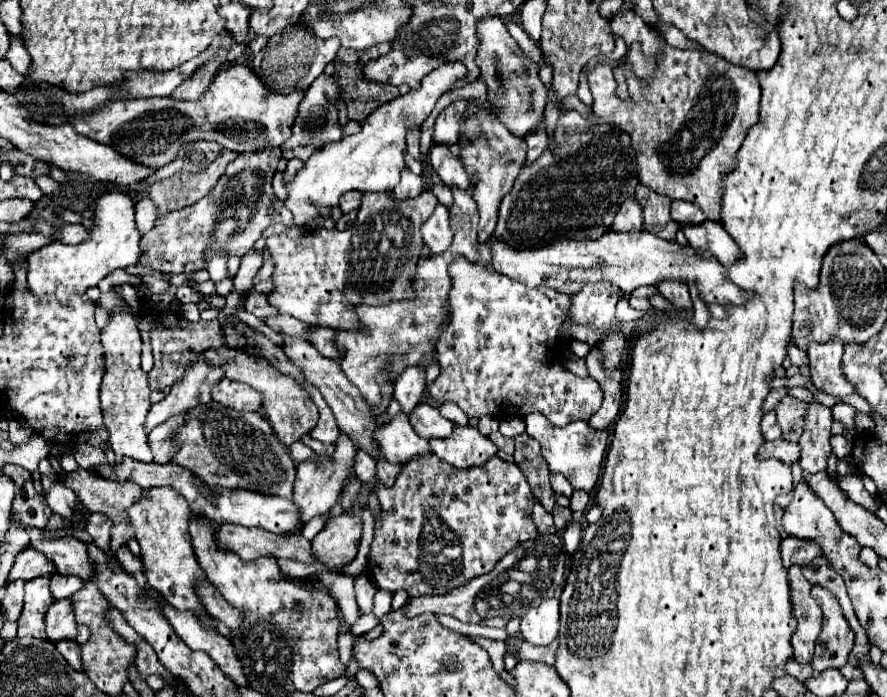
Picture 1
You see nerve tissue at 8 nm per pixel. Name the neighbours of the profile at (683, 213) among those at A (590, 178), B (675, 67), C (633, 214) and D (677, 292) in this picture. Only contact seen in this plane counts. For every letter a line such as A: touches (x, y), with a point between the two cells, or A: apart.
A: apart
B: touches (692, 203)
C: apart
D: apart

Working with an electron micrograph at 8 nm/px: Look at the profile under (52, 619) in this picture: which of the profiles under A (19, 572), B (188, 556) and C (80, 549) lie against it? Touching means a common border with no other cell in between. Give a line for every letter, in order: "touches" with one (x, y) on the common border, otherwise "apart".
A: apart
B: apart
C: apart

